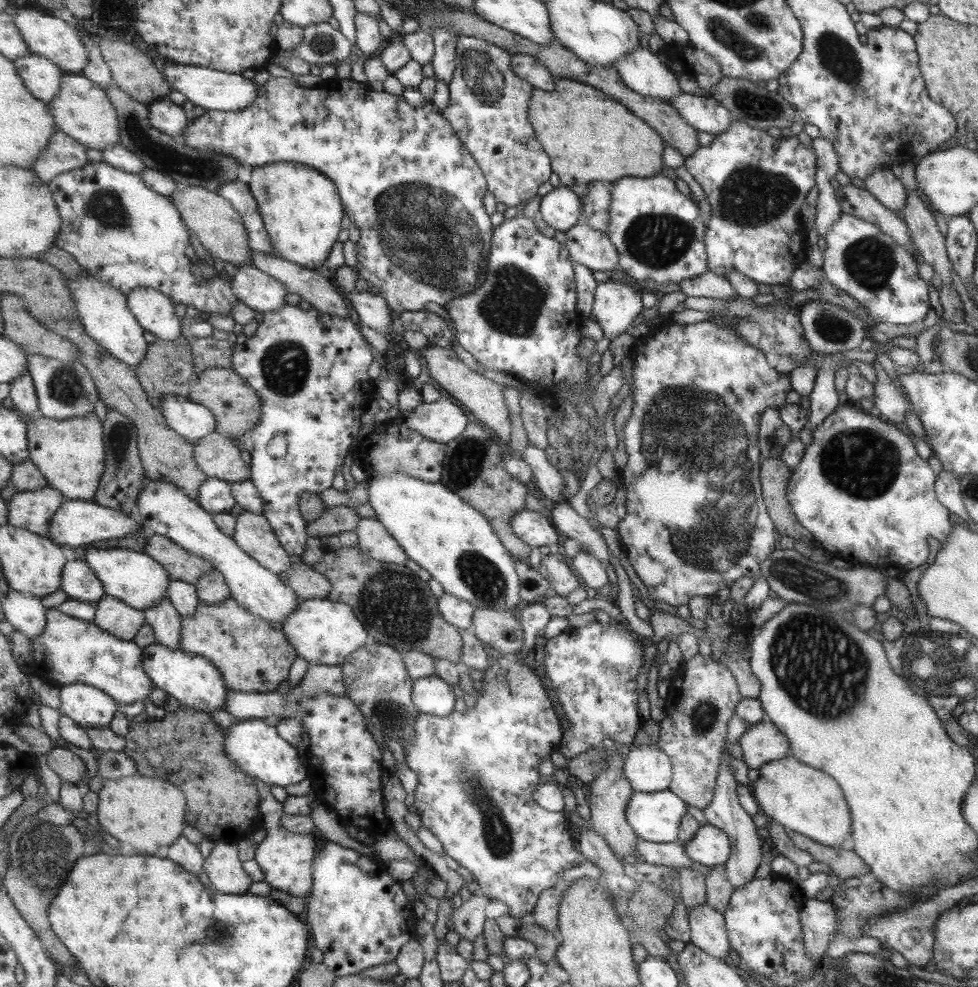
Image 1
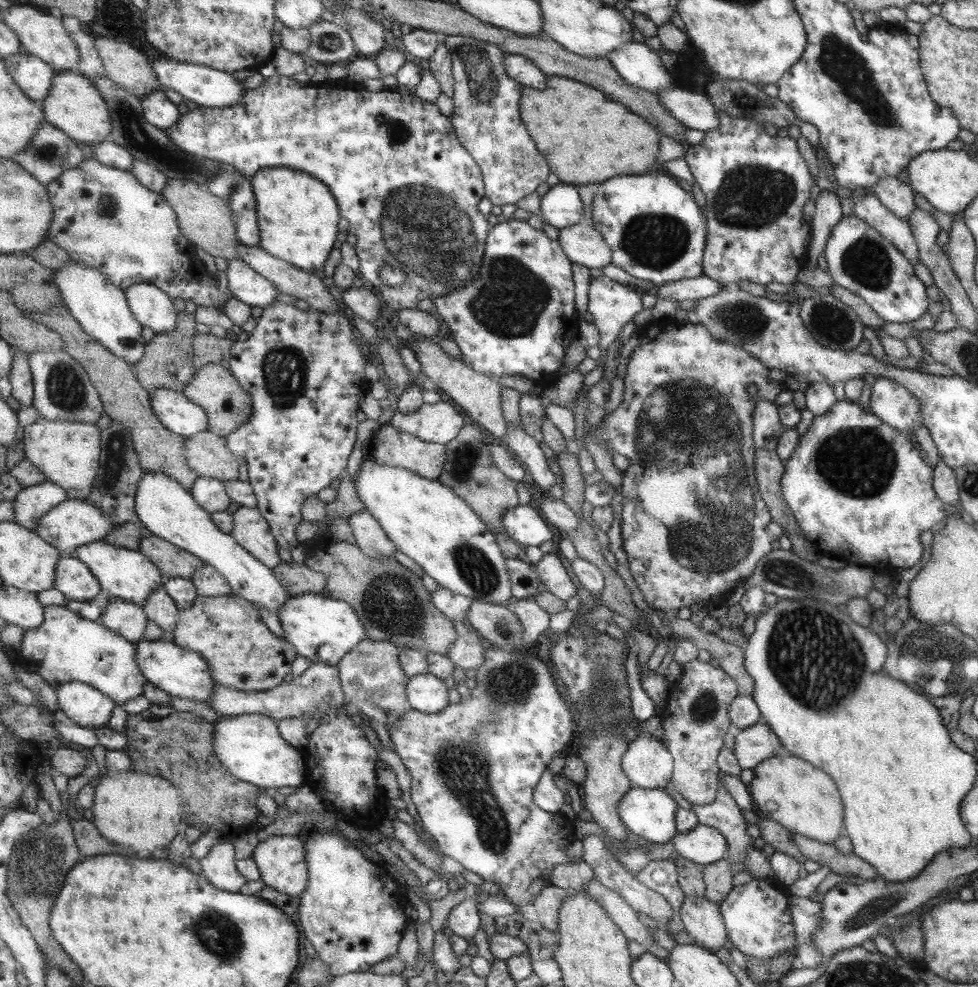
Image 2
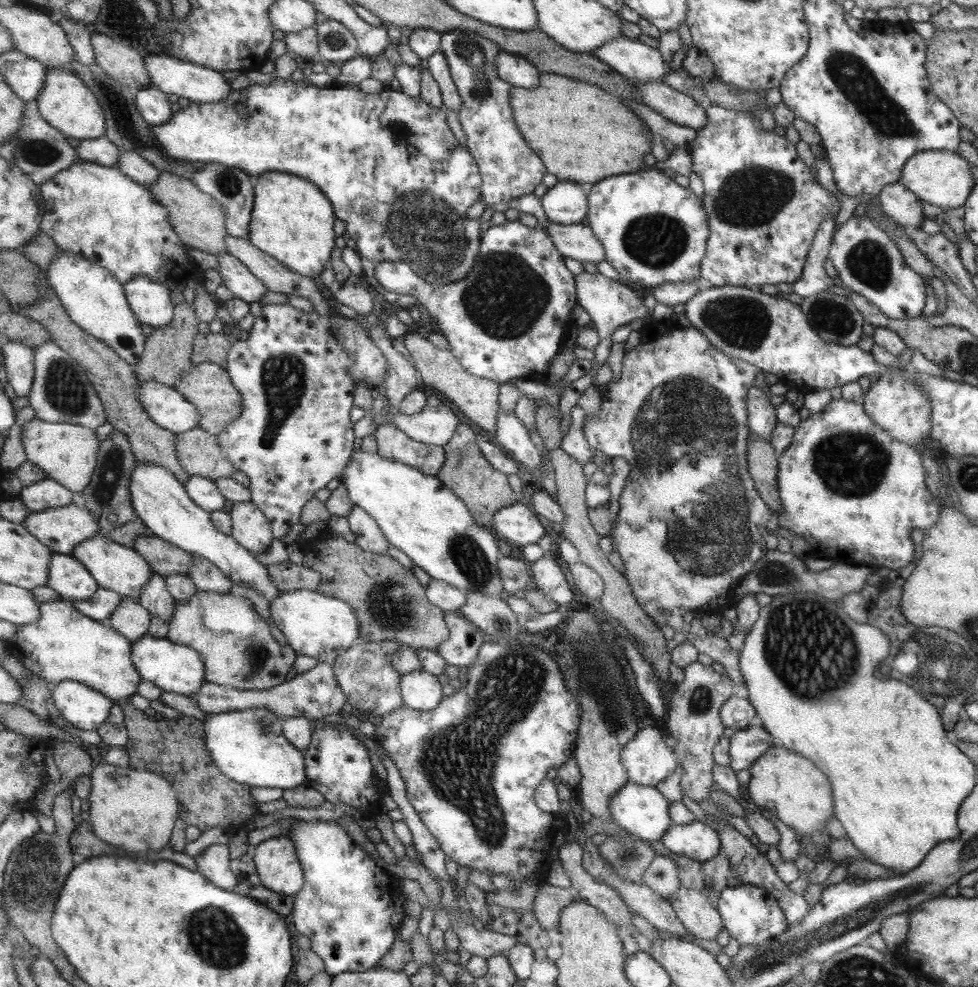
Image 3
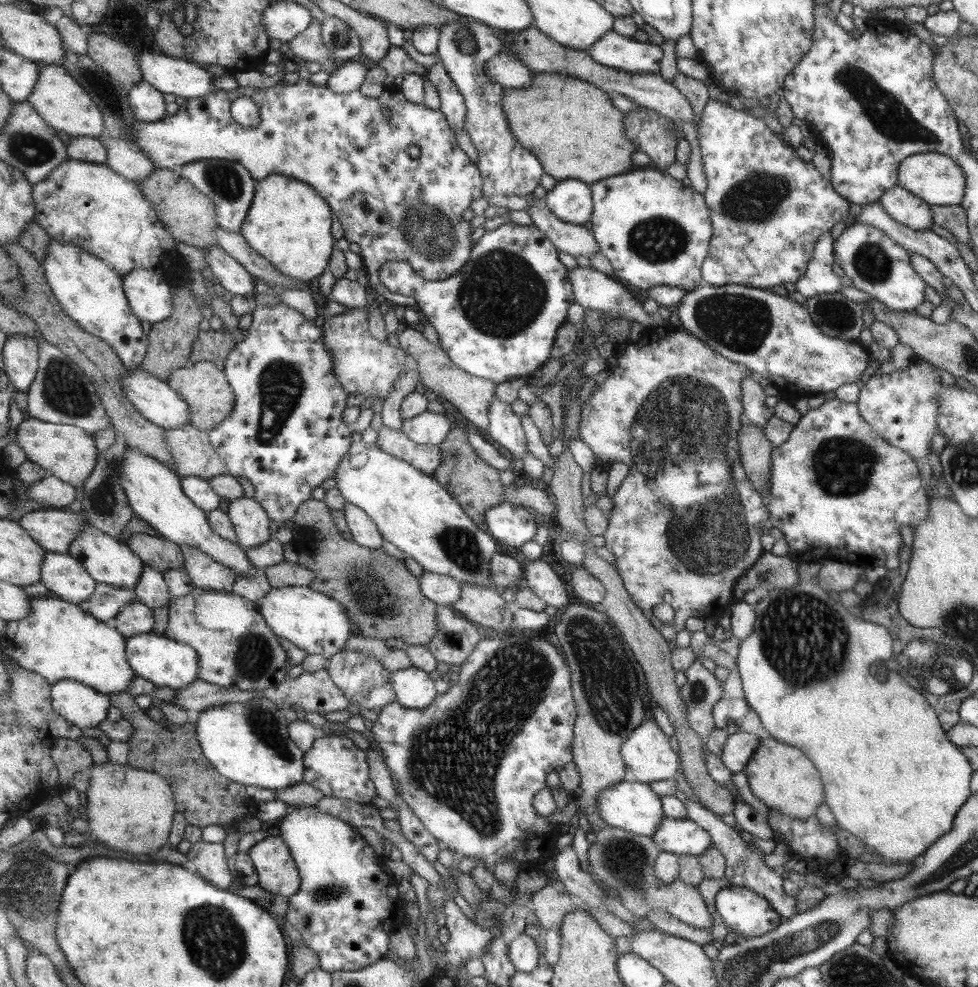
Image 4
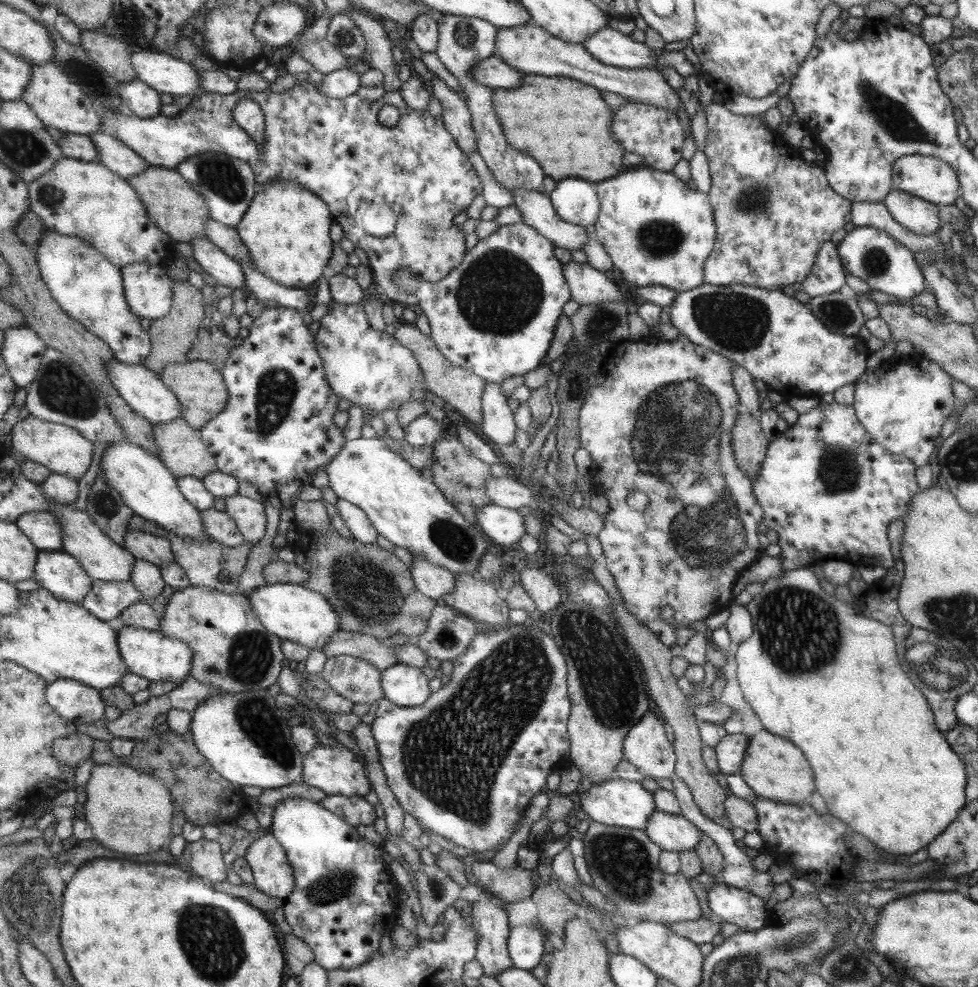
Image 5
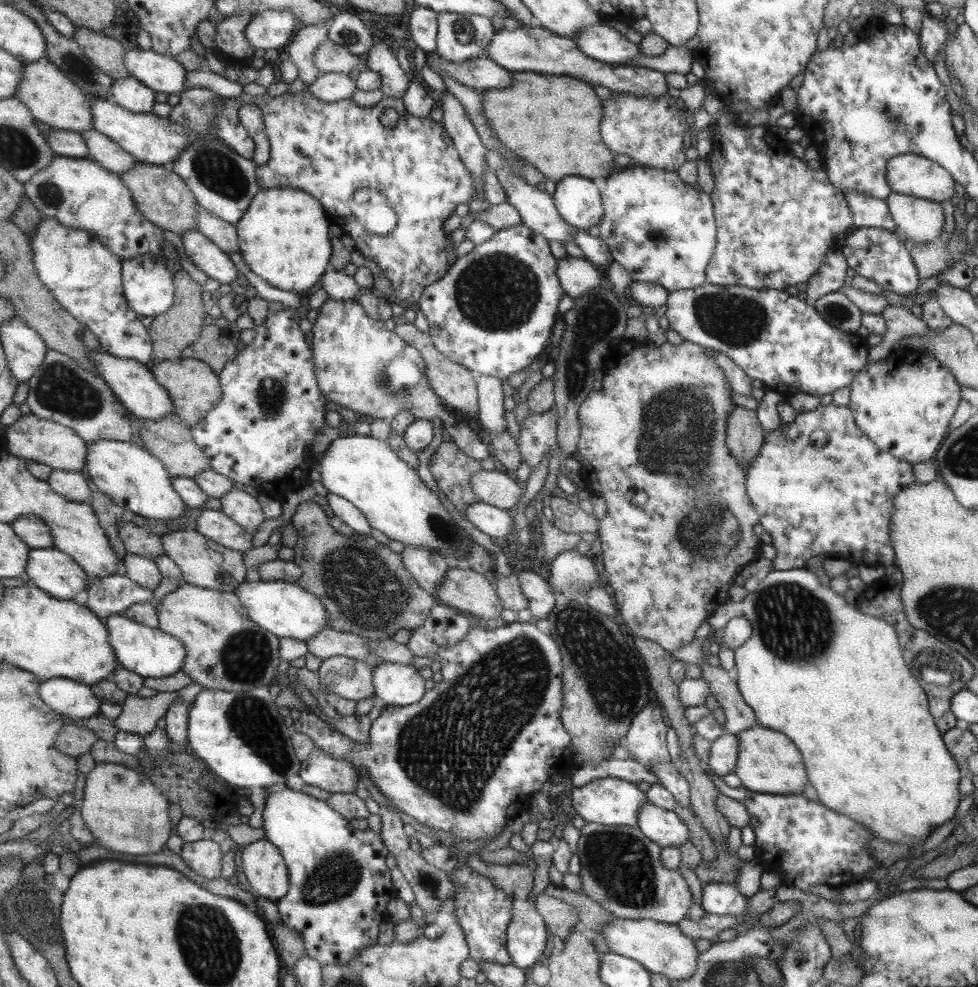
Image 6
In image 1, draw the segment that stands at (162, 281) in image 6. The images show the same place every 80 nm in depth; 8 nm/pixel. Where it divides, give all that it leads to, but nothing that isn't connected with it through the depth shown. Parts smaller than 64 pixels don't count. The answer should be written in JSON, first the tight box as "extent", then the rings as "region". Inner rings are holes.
{"extent":[128,287,183,340],"region":[[[137,287],[128,294],[129,307],[141,326],[159,339],[177,340],[183,335],[181,318],[170,296],[151,287]]]}

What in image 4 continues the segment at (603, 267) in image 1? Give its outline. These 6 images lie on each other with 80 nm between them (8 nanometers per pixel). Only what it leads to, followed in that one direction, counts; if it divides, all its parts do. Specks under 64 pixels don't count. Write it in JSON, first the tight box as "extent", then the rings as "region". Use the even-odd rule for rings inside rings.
{"extent":[525,197,598,258],"region":[[[537,197],[529,199],[525,211],[529,215],[531,225],[540,229],[552,241],[557,251],[574,257],[581,255],[588,258],[591,253],[598,251],[590,229],[577,224],[561,222],[547,208],[544,199]]]}

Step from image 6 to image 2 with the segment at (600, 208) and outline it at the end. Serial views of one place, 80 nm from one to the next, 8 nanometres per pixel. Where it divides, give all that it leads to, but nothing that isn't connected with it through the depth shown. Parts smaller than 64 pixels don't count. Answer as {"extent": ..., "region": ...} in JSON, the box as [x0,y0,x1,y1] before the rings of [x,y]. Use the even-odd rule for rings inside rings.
{"extent":[540,183,583,228],"region":[[[557,183],[540,197],[540,212],[543,220],[555,228],[577,224],[583,214],[583,204],[576,187]]]}

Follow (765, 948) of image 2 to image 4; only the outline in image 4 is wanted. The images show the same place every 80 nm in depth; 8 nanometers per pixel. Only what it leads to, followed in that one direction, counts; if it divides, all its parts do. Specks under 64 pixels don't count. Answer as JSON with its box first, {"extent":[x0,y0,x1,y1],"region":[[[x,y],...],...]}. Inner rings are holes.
{"extent":[713,886,781,938],"region":[[[729,886],[717,889],[713,904],[715,905],[715,912],[723,919],[723,925],[733,929],[735,935],[751,938],[761,936],[775,929],[781,922],[780,916],[771,908],[771,905],[762,896],[747,888]]]}

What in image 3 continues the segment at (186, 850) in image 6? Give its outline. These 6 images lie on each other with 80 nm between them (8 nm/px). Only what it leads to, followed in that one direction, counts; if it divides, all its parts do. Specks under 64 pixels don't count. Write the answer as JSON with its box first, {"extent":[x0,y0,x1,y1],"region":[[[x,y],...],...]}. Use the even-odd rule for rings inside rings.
{"extent":[193,844,244,891],"region":[[[212,844],[193,858],[197,864],[197,870],[219,888],[229,891],[244,889],[244,882],[231,870],[232,857],[228,844]]]}

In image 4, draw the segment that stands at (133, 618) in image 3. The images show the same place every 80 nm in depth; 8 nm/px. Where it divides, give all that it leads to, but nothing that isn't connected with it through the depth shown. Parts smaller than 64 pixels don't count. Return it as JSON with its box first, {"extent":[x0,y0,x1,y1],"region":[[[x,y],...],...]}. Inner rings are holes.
{"extent":[116,600,156,638],"region":[[[139,600],[123,606],[116,616],[116,628],[127,638],[135,634],[148,633],[154,630],[156,618],[154,610]]]}

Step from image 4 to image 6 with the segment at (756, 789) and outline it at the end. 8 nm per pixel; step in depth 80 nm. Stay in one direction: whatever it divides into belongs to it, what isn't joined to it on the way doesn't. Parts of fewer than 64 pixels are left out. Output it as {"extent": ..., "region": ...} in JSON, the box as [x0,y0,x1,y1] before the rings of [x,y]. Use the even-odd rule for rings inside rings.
{"extent":[734,725,808,794],"region":[[[756,725],[734,734],[737,739],[736,771],[742,787],[758,793],[801,794],[808,782],[799,749],[782,732]]]}

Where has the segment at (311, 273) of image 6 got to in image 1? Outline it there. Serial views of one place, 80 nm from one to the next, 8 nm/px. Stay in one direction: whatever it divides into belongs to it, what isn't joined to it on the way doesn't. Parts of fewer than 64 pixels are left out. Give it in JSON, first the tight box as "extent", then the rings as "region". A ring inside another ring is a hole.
{"extent":[249,162,344,269],"region":[[[279,162],[252,170],[249,186],[260,205],[276,254],[309,269],[324,267],[341,232],[344,208],[341,208],[338,186],[317,169],[293,162]]]}

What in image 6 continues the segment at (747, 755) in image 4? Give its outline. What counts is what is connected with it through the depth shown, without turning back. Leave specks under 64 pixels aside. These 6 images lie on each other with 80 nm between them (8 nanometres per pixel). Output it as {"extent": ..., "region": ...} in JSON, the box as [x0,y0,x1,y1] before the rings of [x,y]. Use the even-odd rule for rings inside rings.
{"extent":[704,732,737,777],"region":[[[723,732],[710,742],[710,753],[704,764],[714,775],[722,777],[736,766],[737,751],[736,736]]]}

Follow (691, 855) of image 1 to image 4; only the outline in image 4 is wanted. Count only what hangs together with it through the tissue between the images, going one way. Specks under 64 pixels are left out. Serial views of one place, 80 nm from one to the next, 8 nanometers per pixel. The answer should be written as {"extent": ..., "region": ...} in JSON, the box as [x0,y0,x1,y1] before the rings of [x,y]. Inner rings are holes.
{"extent":[652,814,711,856],"region":[[[663,814],[652,840],[661,851],[697,856],[709,846],[711,836],[693,820],[674,819]]]}

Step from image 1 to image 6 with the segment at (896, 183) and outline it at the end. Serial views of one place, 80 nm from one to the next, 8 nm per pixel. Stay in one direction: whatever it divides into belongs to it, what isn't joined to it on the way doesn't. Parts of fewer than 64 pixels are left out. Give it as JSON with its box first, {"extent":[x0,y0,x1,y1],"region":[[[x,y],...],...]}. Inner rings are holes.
{"extent":[884,191,943,244],"region":[[[891,191],[884,200],[895,225],[896,233],[904,236],[903,240],[906,244],[938,241],[941,228],[943,228],[943,212],[941,211],[941,205],[937,201],[923,200],[919,197],[905,196]]]}

